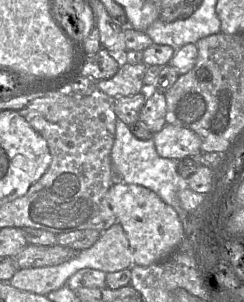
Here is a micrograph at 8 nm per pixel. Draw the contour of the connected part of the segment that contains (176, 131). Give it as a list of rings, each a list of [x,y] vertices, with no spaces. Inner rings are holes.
[[[166,124],[163,129],[153,134],[153,141],[159,156],[174,160],[202,154],[199,136],[188,128]]]

